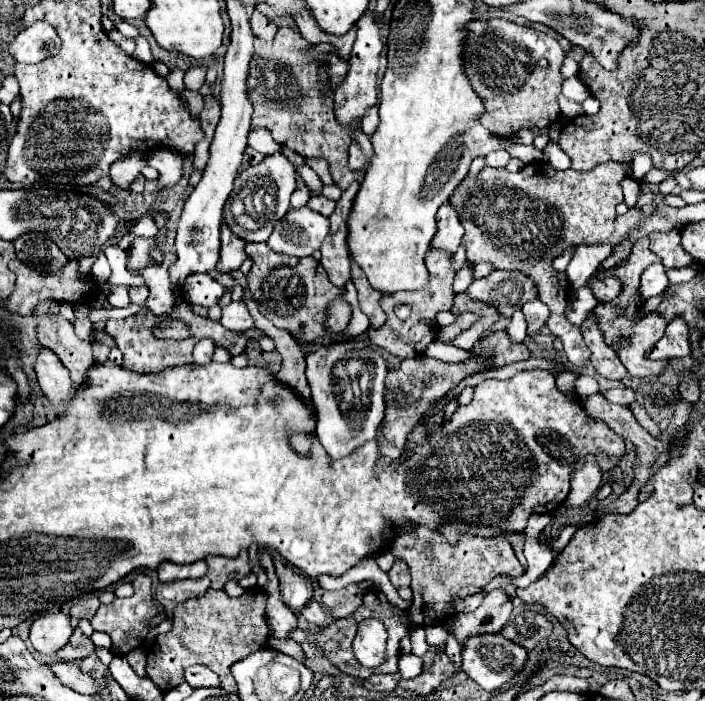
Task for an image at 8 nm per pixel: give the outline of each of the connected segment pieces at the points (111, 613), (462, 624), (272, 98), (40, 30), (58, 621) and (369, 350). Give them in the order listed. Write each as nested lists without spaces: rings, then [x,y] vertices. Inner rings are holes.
[[[137,574],[135,580],[133,580],[133,588],[135,588],[135,594],[131,598],[125,598],[125,600],[115,600],[113,604],[103,604],[99,606],[97,614],[91,618],[91,624],[95,630],[101,630],[101,632],[107,632],[113,640],[113,646],[111,646],[111,652],[115,656],[125,656],[129,650],[135,650],[139,646],[143,646],[145,642],[145,636],[147,636],[147,626],[145,626],[145,620],[153,618],[157,614],[157,602],[153,598],[153,582],[147,574]]]
[[[491,590],[475,612],[455,616],[453,632],[461,644],[471,634],[499,632],[507,624],[511,610],[513,610],[511,598],[501,590]]]
[[[279,28],[271,42],[255,38],[255,52],[249,62],[247,76],[247,94],[253,104],[253,122],[251,130],[265,128],[273,134],[273,140],[303,158],[325,158],[329,162],[329,172],[335,186],[347,190],[355,180],[361,178],[361,170],[353,172],[347,166],[347,150],[353,138],[355,126],[343,126],[337,122],[333,112],[333,94],[339,84],[345,80],[349,70],[349,60],[339,58],[337,54],[321,52],[311,56],[309,50],[313,44],[303,40],[297,28]],[[327,64],[327,82],[329,88],[321,90],[319,84],[319,66]]]
[[[35,22],[25,32],[19,32],[9,44],[9,54],[15,62],[35,64],[59,52],[59,36],[45,22]]]
[[[47,612],[47,614],[41,614],[31,624],[29,640],[41,656],[53,658],[55,652],[69,642],[71,634],[73,634],[73,626],[71,626],[67,614]]]
[[[363,340],[339,342],[307,356],[307,380],[317,412],[317,438],[331,458],[343,458],[375,438],[385,416],[383,388],[387,370],[381,352]]]

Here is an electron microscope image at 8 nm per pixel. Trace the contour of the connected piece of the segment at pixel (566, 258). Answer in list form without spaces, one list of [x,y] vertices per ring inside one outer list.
[[[571,246],[567,248],[565,251],[562,252],[560,256],[553,260],[553,268],[555,268],[555,270],[557,270],[558,272],[564,272],[566,270],[574,254],[575,247],[576,246]]]

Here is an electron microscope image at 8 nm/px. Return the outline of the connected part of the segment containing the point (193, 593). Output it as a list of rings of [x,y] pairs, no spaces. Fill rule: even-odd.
[[[197,578],[197,580],[179,580],[179,582],[159,582],[157,584],[157,602],[165,608],[165,614],[169,616],[175,608],[175,604],[185,602],[189,598],[199,598],[199,594],[205,594],[209,588],[209,578]]]

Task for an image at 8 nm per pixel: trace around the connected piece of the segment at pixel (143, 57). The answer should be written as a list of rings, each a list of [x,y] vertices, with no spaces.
[[[137,36],[135,38],[135,52],[133,52],[133,56],[137,58],[137,60],[141,60],[141,62],[145,62],[145,64],[151,64],[153,62],[153,56],[151,56],[151,48],[149,48],[149,42],[143,38],[143,36]]]

